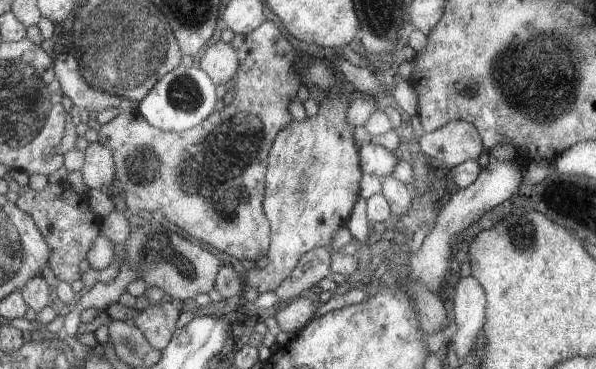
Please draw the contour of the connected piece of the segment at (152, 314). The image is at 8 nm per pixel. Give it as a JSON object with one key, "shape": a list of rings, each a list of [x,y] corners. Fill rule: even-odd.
{"shape":[[[164,299],[153,306],[144,309],[127,308],[118,303],[110,304],[105,312],[113,321],[133,319],[134,326],[140,330],[148,344],[157,351],[161,351],[175,331],[175,320],[179,315],[178,303]]]}

